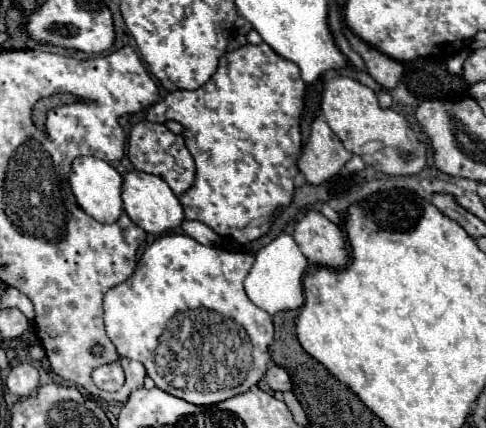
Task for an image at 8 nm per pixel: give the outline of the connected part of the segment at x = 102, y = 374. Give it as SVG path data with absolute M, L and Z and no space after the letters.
M119 362L105 364L93 370L91 378L97 388L107 392L115 392L124 384L124 374Z

